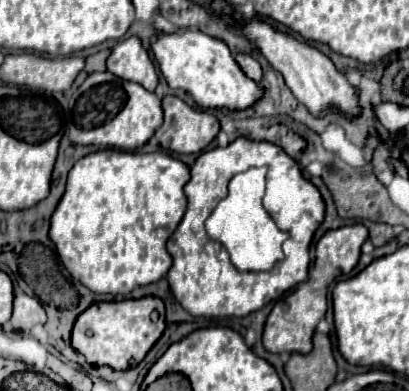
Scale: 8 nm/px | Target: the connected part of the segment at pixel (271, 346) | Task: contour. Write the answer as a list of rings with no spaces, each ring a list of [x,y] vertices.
[[[288,293],[280,301],[276,301],[276,305],[272,307],[272,311],[266,319],[264,333],[262,333],[262,345],[270,353],[282,353],[282,351],[310,353],[312,333],[316,329],[316,323],[326,313],[326,299],[316,299],[316,297],[318,297],[316,293]]]

